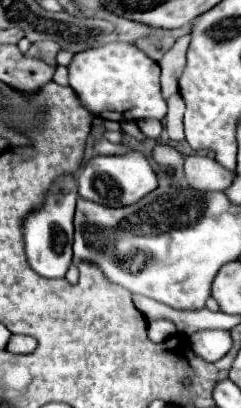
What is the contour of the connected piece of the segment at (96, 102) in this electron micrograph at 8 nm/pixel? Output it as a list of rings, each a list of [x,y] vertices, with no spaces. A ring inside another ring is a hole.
[[[109,42],[73,56],[69,70],[69,86],[77,92],[79,102],[91,114],[103,120],[161,120],[167,114],[167,103],[161,93],[161,70],[155,61],[127,42]]]

